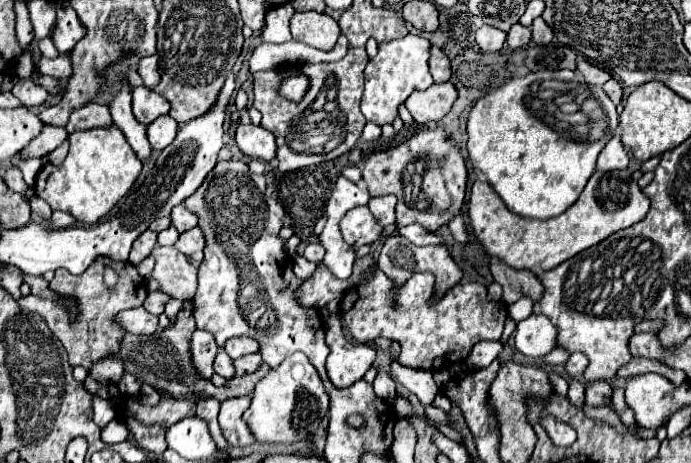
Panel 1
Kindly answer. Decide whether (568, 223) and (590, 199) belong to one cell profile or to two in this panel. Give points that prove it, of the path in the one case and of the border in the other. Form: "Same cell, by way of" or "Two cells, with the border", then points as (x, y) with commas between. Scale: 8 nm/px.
Same cell, by way of (581, 212)

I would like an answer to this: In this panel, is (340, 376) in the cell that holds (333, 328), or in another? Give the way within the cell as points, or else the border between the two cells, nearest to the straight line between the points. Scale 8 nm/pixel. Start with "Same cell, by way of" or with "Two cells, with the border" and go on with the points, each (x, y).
Same cell, by way of (340, 351)

